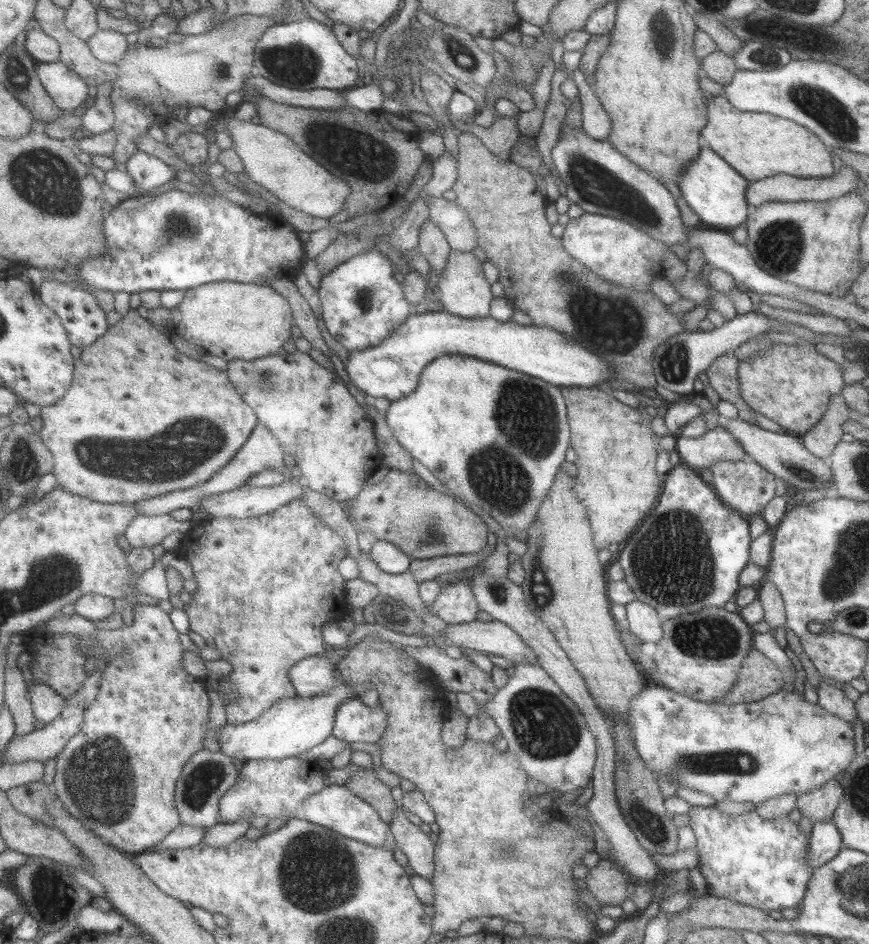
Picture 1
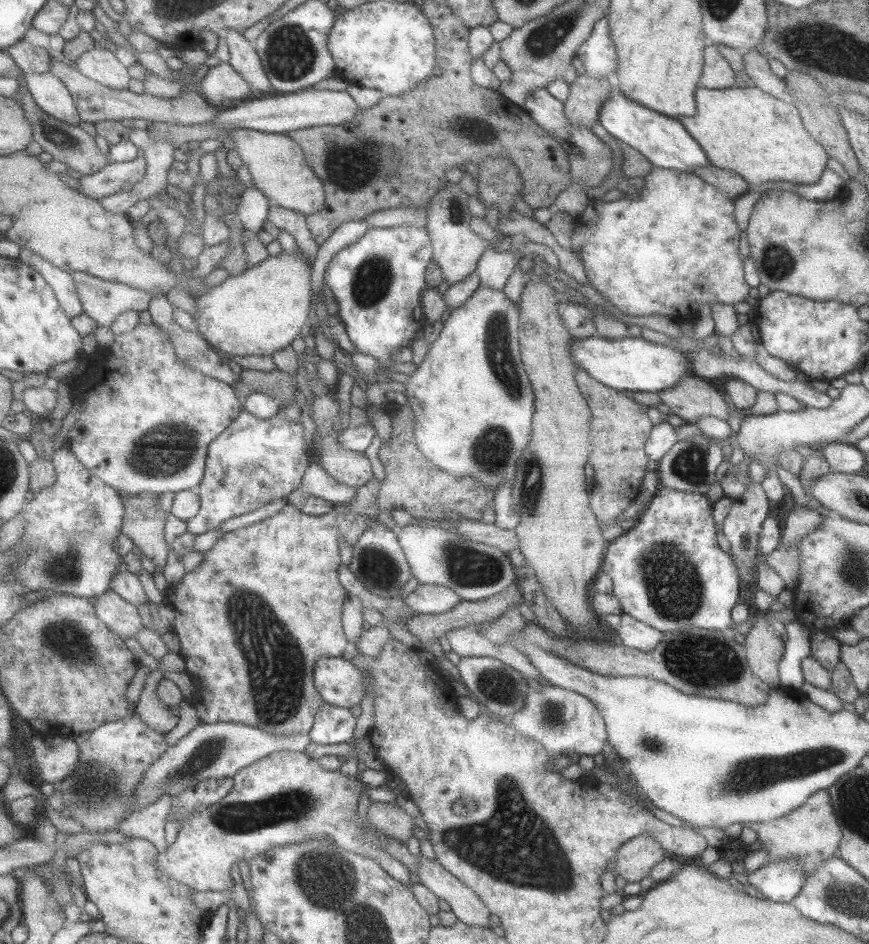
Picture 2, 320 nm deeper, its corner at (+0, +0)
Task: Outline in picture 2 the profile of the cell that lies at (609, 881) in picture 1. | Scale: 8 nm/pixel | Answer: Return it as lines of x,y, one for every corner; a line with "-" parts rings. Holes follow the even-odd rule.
649,833
634,836
617,849
615,876
620,884
637,882
649,875
651,868
667,855

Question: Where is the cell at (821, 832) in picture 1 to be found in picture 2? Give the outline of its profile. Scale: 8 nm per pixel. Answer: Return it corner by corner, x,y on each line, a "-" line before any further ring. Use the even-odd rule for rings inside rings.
782,858
770,862
746,874
747,882
765,900
791,902
805,882
802,868
794,858

